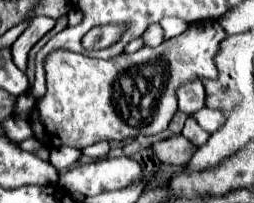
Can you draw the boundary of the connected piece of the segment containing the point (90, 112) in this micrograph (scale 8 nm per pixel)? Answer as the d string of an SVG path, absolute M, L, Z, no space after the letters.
M201 20L189 24L189 28L169 40L163 40L157 48L143 46L133 54L119 54L109 60L91 58L71 50L53 50L45 60L47 72L47 94L37 100L31 114L31 126L37 140L49 148L73 146L83 150L101 140L125 140L139 134L151 136L167 130L173 114L177 112L177 90L179 86L199 80L199 78L217 78L215 56L221 50L221 42L227 38L225 30L217 20Z

